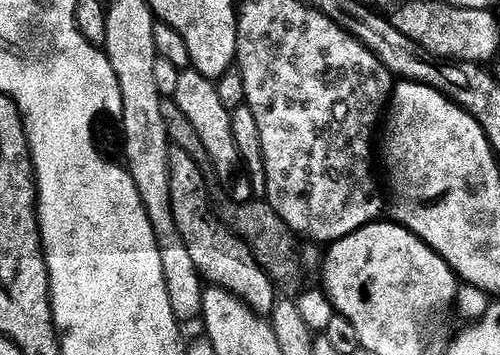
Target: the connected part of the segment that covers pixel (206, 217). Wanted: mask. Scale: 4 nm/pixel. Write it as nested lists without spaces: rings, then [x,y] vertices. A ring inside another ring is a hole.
[[[173,146],[168,148],[168,164],[170,165],[170,205],[174,213],[176,231],[180,235],[180,242],[190,253],[190,258],[194,260],[194,265],[200,271],[201,276],[209,284],[229,288],[235,294],[243,297],[257,315],[271,316],[278,298],[278,289],[272,284],[271,277],[258,265],[254,253],[244,244],[244,240],[228,226],[223,218],[219,219],[212,212],[212,199],[208,196],[208,179],[204,176],[205,168],[194,162],[190,153],[186,153],[186,149],[178,149]]]

